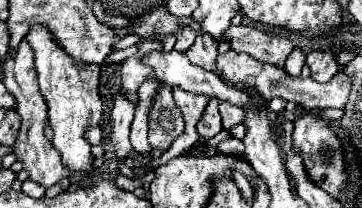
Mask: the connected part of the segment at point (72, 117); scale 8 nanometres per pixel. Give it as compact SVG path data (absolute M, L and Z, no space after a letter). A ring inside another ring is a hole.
M34 24L26 40L30 42L34 54L36 54L36 70L38 70L38 84L40 90L48 102L48 116L50 116L50 128L54 130L54 148L62 154L62 160L70 172L86 170L92 174L92 156L90 156L90 144L84 140L84 132L90 126L98 126L102 116L102 100L98 92L100 84L100 66L98 64L86 64L80 60L72 60L58 42L52 38L52 32L44 24Z

